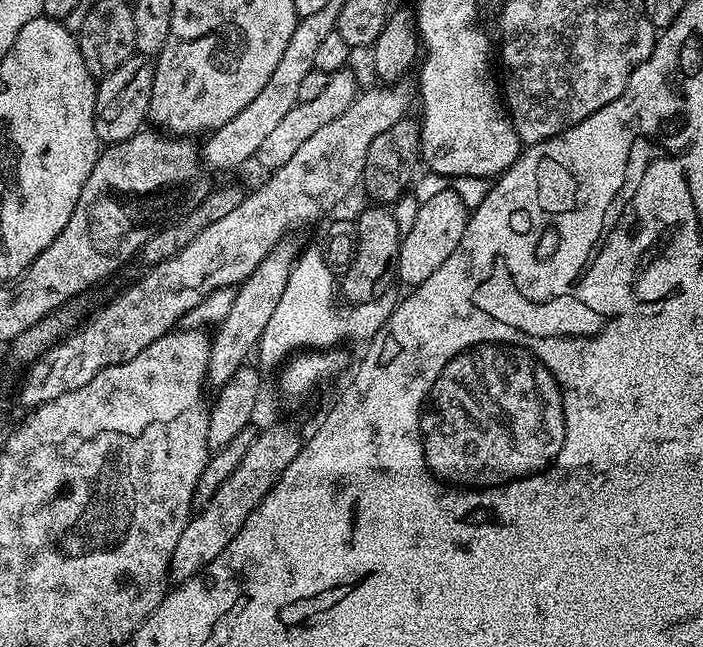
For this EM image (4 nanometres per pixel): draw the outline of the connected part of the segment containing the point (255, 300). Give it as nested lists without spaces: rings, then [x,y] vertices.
[[[288,242],[277,244],[276,248],[250,274],[244,279],[244,283],[235,289],[230,314],[218,325],[210,336],[210,358],[208,359],[208,379],[209,385],[213,384],[213,389],[219,390],[230,378],[234,378],[234,370],[245,367],[248,355],[253,355],[254,349],[259,345],[266,324],[270,321],[271,314],[274,313],[278,305],[278,300],[282,297],[282,292],[286,289],[287,279],[294,263],[294,253]]]

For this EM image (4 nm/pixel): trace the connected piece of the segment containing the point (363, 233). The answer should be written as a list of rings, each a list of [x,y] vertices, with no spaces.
[[[368,206],[361,216],[355,217],[356,229],[360,237],[356,243],[356,253],[352,259],[352,264],[349,268],[343,269],[342,276],[344,276],[344,286],[342,282],[342,296],[349,305],[370,302],[376,296],[382,295],[384,292],[389,291],[391,280],[396,276],[396,263],[400,257],[400,241],[402,239],[402,224],[391,216],[389,209],[384,206]]]

